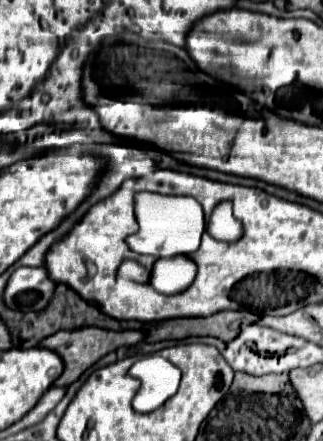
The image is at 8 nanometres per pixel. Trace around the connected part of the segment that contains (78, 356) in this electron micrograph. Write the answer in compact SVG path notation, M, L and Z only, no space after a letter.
M78 328L78 330L62 330L52 336L46 336L40 340L40 348L56 352L62 362L64 362L64 372L54 380L54 386L70 386L86 368L90 368L94 362L98 362L104 354L120 348L120 346L132 346L144 340L142 332L136 330L124 330L124 332L112 332L112 330L102 330L102 328Z

